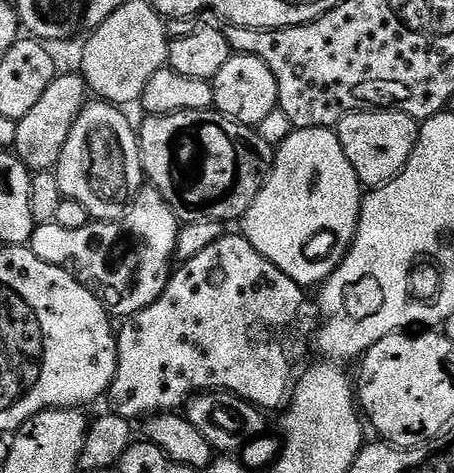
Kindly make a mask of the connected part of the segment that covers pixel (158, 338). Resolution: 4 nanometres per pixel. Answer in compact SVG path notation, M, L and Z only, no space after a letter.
M223 234L209 249L201 249L197 257L176 266L161 297L118 328L119 364L109 392L114 414L138 421L160 413L175 413L201 391L230 391L264 412L286 408L297 371L295 375L295 351L283 347L282 335L302 317L307 307L303 295L304 288L261 257L242 234Z

